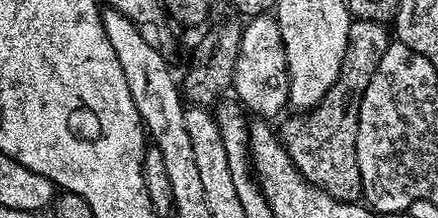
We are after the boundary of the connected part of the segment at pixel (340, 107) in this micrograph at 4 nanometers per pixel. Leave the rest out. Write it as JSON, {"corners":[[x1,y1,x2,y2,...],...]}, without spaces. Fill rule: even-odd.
{"corners":[[353,19,348,35,346,54,342,62,342,70,330,86,328,93,322,98,322,102,307,113,305,120,292,120,282,128,282,143,284,149,290,154,294,166,316,188,320,188,335,200,356,202,362,196,362,174,358,170,358,154,356,143,358,142,358,118,360,117,360,103,364,97,366,86,370,86,370,78,374,70,378,70,378,62,382,62,382,54,386,54,390,43,390,32,383,23,378,20]]}

